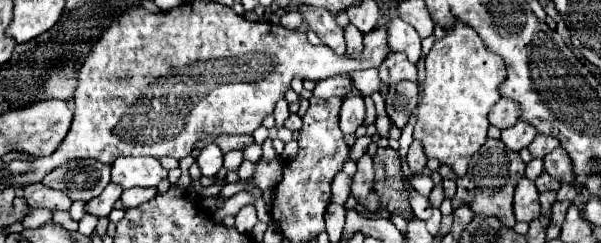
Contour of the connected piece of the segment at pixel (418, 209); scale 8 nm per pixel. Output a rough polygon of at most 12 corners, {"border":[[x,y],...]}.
{"border":[[402,175],[414,215],[422,221],[432,217],[428,199],[410,185]]}

